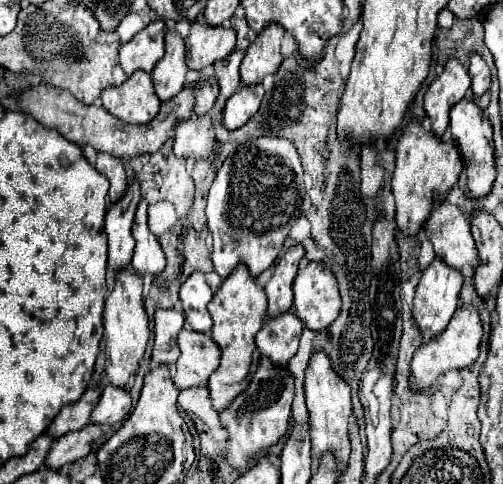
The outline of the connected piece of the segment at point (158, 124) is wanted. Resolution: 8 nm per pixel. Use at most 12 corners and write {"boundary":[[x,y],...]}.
{"boundary":[[45,83],[23,111],[77,145],[119,159],[157,151],[193,111],[193,87],[147,125],[121,123]]}

